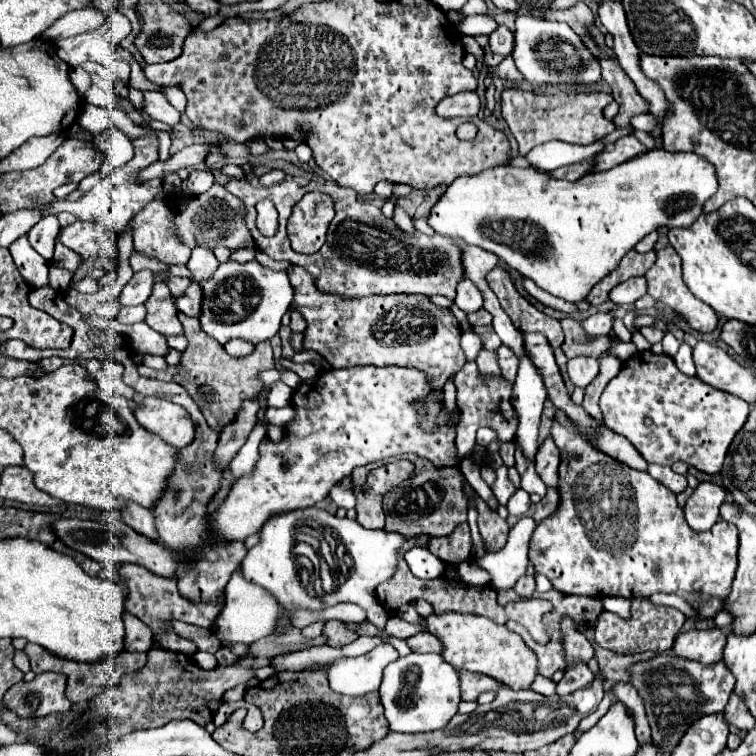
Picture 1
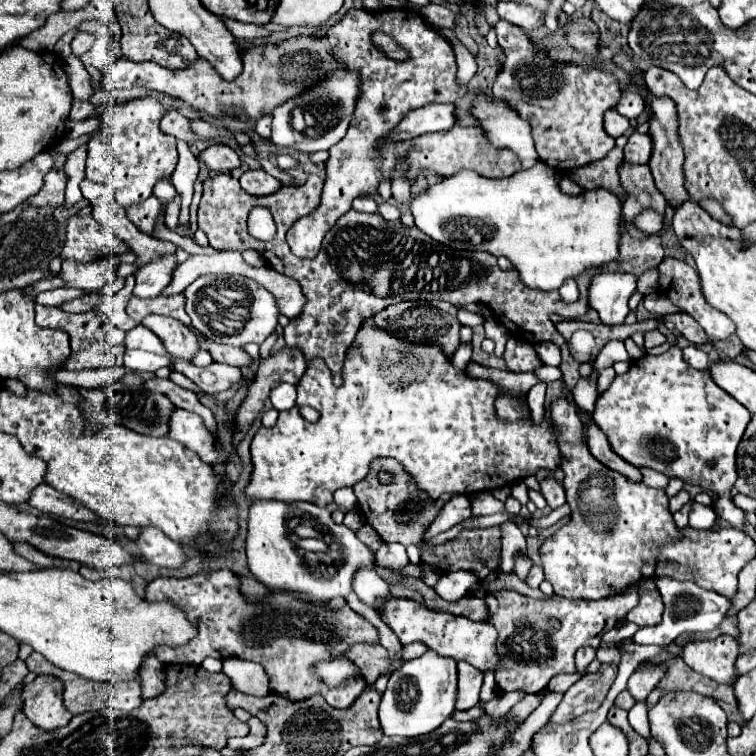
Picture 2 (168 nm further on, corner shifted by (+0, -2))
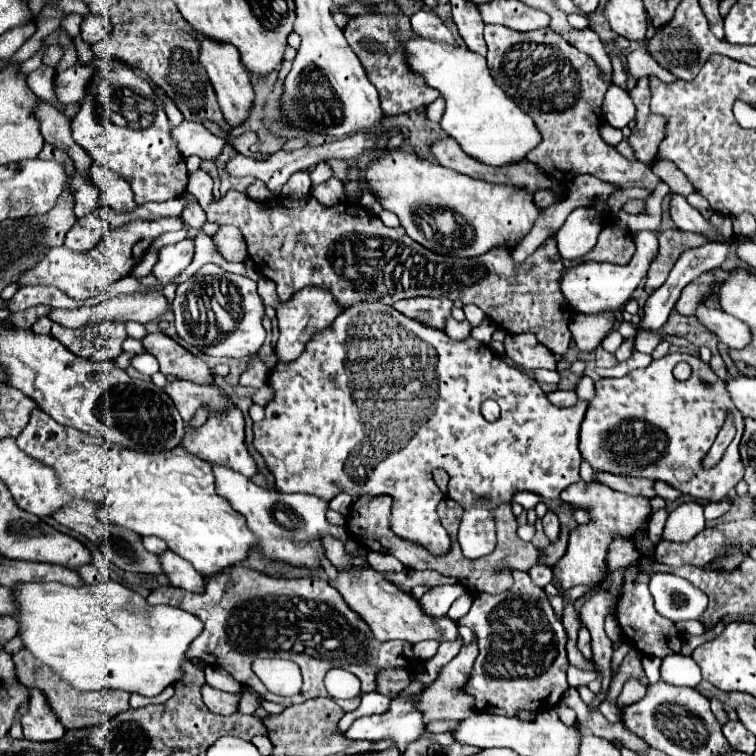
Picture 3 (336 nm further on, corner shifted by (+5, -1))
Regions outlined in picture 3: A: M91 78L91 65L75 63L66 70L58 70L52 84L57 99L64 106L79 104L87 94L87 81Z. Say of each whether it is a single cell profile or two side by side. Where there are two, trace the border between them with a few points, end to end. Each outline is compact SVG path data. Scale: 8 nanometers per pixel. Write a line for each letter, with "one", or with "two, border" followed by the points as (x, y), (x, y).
A: one

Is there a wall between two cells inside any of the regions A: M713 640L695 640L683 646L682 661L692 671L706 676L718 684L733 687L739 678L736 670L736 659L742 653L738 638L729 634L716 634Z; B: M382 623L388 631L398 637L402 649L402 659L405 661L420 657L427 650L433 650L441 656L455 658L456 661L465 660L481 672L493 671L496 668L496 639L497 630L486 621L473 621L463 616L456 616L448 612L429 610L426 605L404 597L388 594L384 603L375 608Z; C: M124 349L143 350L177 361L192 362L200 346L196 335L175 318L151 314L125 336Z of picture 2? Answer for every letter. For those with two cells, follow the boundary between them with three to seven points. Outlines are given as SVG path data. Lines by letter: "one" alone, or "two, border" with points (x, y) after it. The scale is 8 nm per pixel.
A: one
B: two, border (403, 646), (413, 641), (421, 641), (429, 649)
C: two, border (140, 323), (147, 327), (161, 342), (169, 356)

